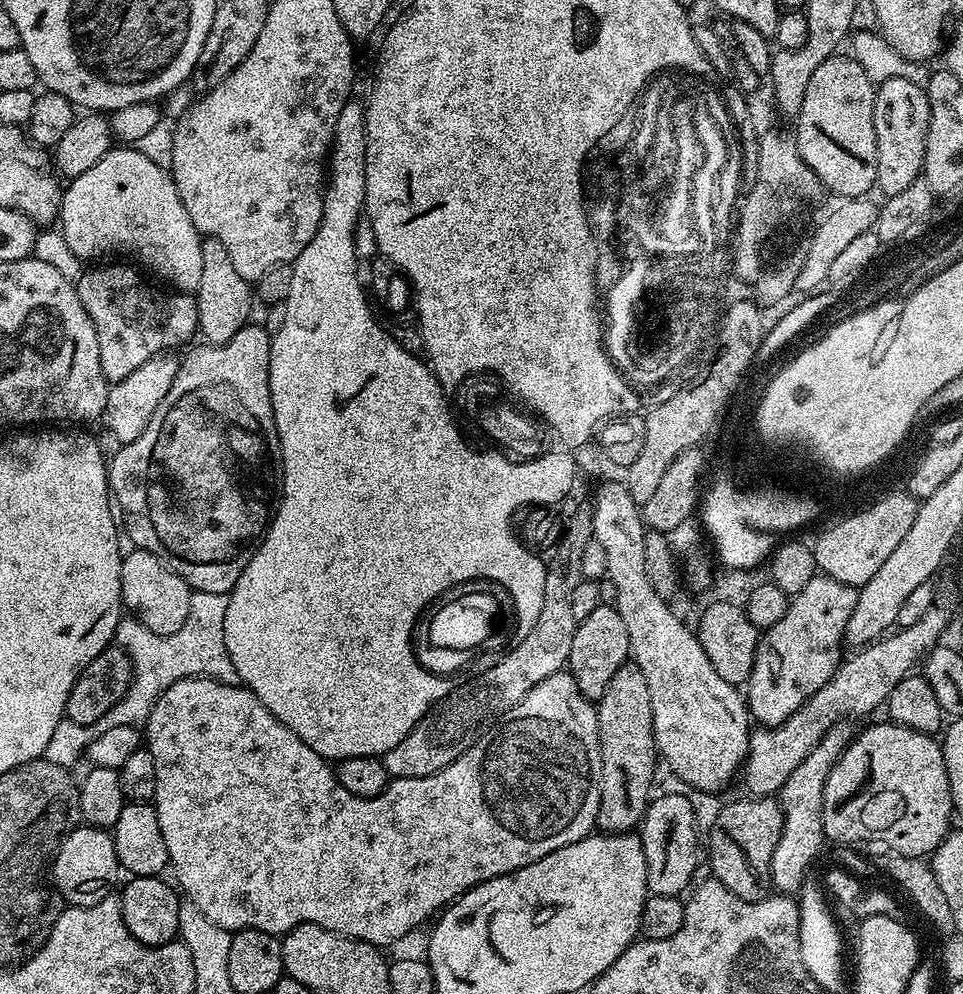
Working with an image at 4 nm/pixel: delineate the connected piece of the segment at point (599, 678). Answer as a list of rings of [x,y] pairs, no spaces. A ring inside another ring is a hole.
[[[599,604],[587,618],[578,621],[574,630],[574,642],[570,642],[570,658],[566,668],[571,672],[574,682],[578,682],[578,690],[582,690],[582,694],[588,700],[599,702],[613,672],[620,667],[622,662],[627,661],[629,656],[628,635],[626,625],[622,623],[622,614],[618,614],[615,606]]]

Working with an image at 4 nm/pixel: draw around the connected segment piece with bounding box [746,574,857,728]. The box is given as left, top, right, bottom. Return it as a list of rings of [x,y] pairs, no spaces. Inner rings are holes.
[[[818,574],[813,580],[806,582],[800,593],[789,599],[786,614],[782,614],[782,618],[778,618],[774,626],[763,629],[754,654],[752,673],[746,685],[746,703],[751,719],[757,725],[773,728],[786,722],[786,718],[790,718],[794,710],[798,710],[815,692],[822,690],[826,682],[830,682],[830,678],[842,663],[840,644],[845,643],[844,631],[846,622],[850,622],[850,614],[854,614],[856,593],[857,589],[848,584]]]

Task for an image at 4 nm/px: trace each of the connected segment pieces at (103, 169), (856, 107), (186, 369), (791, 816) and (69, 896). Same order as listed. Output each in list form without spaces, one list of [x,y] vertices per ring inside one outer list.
[[[116,146],[112,151],[105,154],[98,162],[94,162],[94,166],[90,166],[90,170],[86,170],[86,174],[71,177],[72,184],[63,189],[60,197],[60,215],[58,217],[58,231],[66,238],[66,246],[70,246],[70,250],[74,250],[74,254],[78,254],[81,262],[92,262],[95,256],[104,256],[100,258],[108,258],[111,252],[117,252],[117,257],[131,258],[137,265],[145,264],[150,271],[156,276],[161,276],[165,280],[165,285],[171,286],[173,289],[189,294],[195,293],[198,282],[202,282],[202,239],[200,231],[194,226],[194,222],[190,222],[190,214],[186,214],[186,206],[182,206],[182,198],[178,198],[178,190],[176,183],[173,182],[169,169],[155,162],[139,152],[135,146]]]
[[[851,55],[826,58],[806,85],[800,113],[794,118],[794,143],[810,170],[836,198],[868,196],[876,183],[878,146],[874,138],[874,98],[876,88],[866,78],[866,70]]]
[[[249,322],[245,324],[242,330],[238,330],[238,334],[234,334],[234,338],[230,338],[230,342],[225,344],[209,344],[201,343],[201,348],[196,348],[188,357],[180,360],[180,372],[174,378],[174,386],[170,386],[170,394],[166,394],[166,398],[162,398],[162,402],[158,406],[158,410],[154,410],[154,418],[150,418],[150,422],[146,426],[146,430],[142,430],[142,434],[138,438],[134,438],[134,442],[123,445],[118,454],[114,454],[107,461],[108,466],[108,486],[111,495],[114,497],[115,507],[118,509],[119,515],[122,517],[122,527],[130,532],[130,537],[136,544],[137,549],[144,549],[157,555],[177,572],[189,585],[192,590],[197,592],[205,592],[206,594],[227,594],[231,592],[232,587],[240,583],[240,575],[242,570],[248,567],[250,558],[254,558],[254,554],[259,550],[264,535],[268,532],[268,526],[272,522],[274,515],[274,505],[277,503],[278,497],[282,491],[282,465],[280,463],[280,439],[278,438],[278,430],[274,422],[274,410],[272,409],[272,395],[270,394],[270,350],[272,349],[272,336],[259,323]]]
[[[848,722],[835,724],[820,739],[818,746],[814,746],[814,750],[810,750],[810,754],[806,754],[806,758],[798,762],[790,778],[786,778],[786,782],[780,787],[778,803],[784,815],[784,825],[782,834],[778,838],[778,846],[774,846],[774,858],[772,859],[772,888],[777,893],[799,893],[806,879],[804,871],[815,862],[820,847],[826,844],[824,811],[822,810],[826,778],[838,762],[840,755],[852,743],[854,728],[850,725],[851,723]]]
[[[77,826],[63,837],[50,864],[50,880],[55,891],[69,905],[77,908],[94,906],[105,900],[117,887],[116,879],[119,876],[122,876],[122,869],[114,850],[111,831],[91,826]]]

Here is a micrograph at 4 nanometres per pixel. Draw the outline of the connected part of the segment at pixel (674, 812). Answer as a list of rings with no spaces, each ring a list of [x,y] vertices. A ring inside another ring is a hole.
[[[672,793],[657,795],[644,812],[638,835],[644,843],[649,893],[658,896],[680,896],[683,888],[687,889],[693,883],[692,875],[696,872],[698,831],[694,810],[687,797]]]

